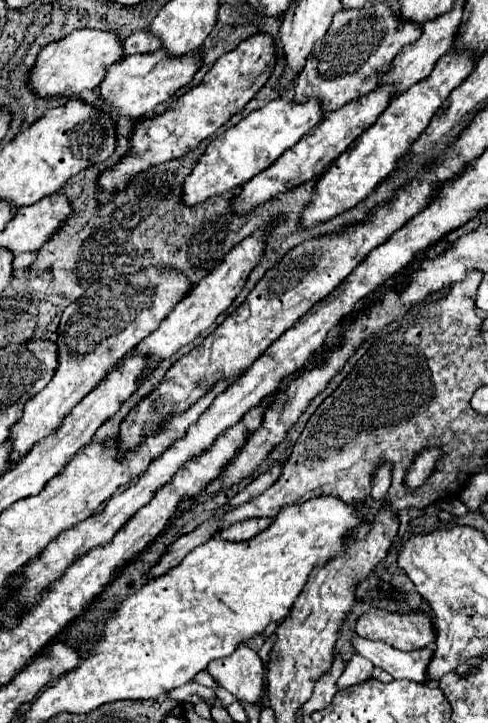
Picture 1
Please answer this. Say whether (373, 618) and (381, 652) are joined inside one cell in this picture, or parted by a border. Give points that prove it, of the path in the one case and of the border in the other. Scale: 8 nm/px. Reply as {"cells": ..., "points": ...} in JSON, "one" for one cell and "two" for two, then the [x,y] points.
{"cells":"two","points":[[355,634],[364,639],[383,641],[394,647],[394,649],[403,652],[415,651],[424,647],[434,649]]}

